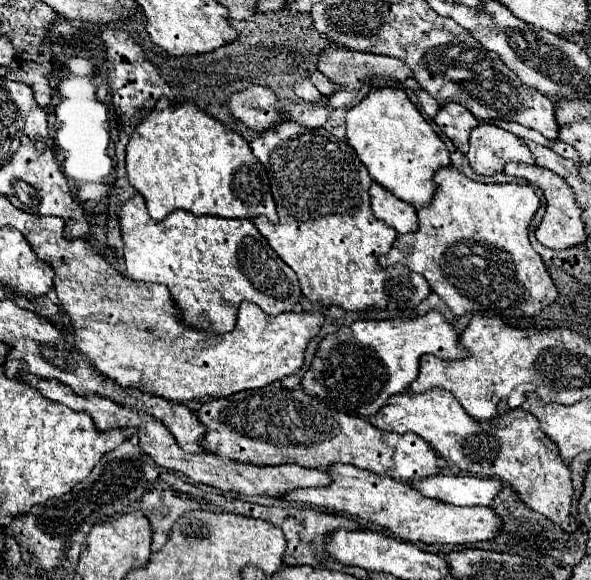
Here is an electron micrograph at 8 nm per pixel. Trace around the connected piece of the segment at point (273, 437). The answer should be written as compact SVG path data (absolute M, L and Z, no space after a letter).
M268 385L262 389L254 389L254 391L242 391L226 399L210 399L196 411L196 415L208 429L204 437L206 449L214 455L222 455L222 457L228 457L240 463L250 463L250 465L260 465L260 467L296 463L306 469L314 469L314 467L326 469L334 463L350 463L354 467L360 467L360 469L366 469L378 475L388 475L396 481L416 481L416 479L426 479L436 473L442 473L442 467L438 463L440 457L418 435L414 433L396 435L396 433L378 431L370 421L334 411L328 405L320 403L316 397L308 395L304 389L284 391L284 387Z

